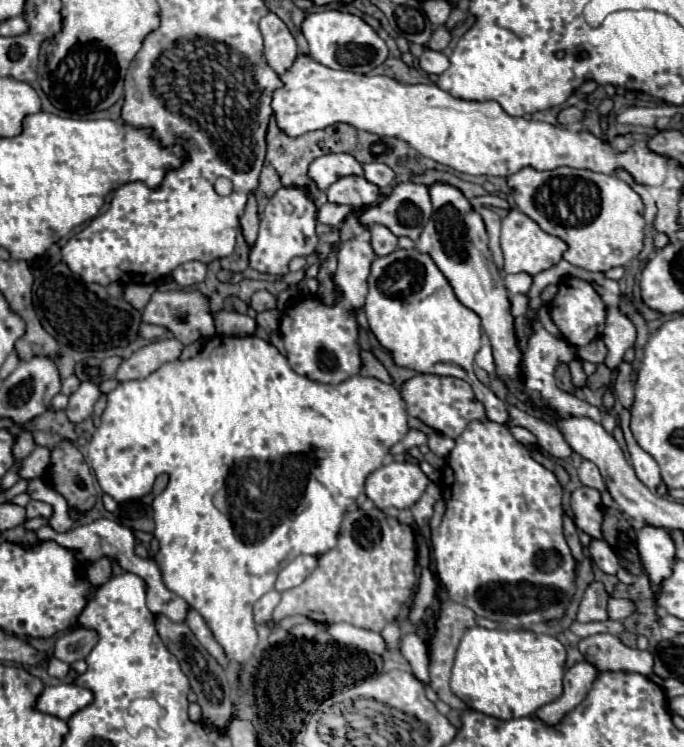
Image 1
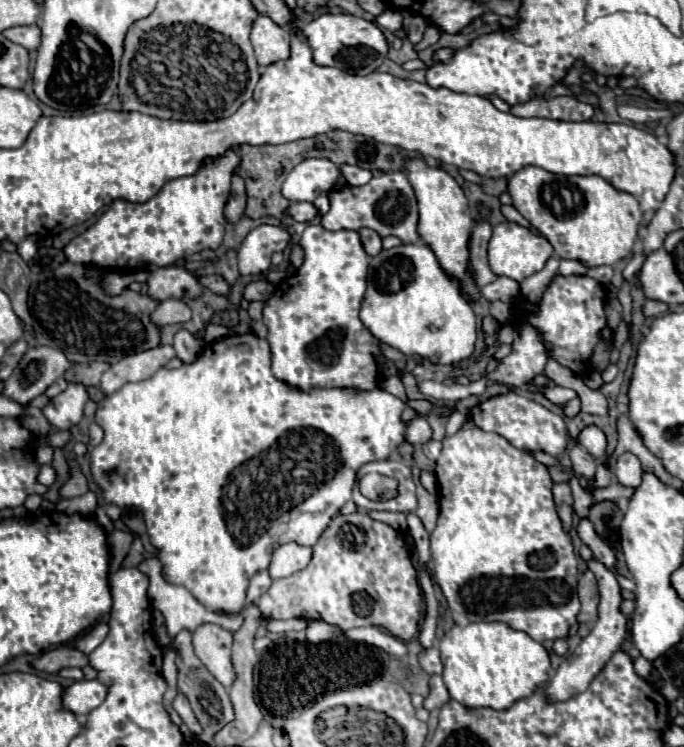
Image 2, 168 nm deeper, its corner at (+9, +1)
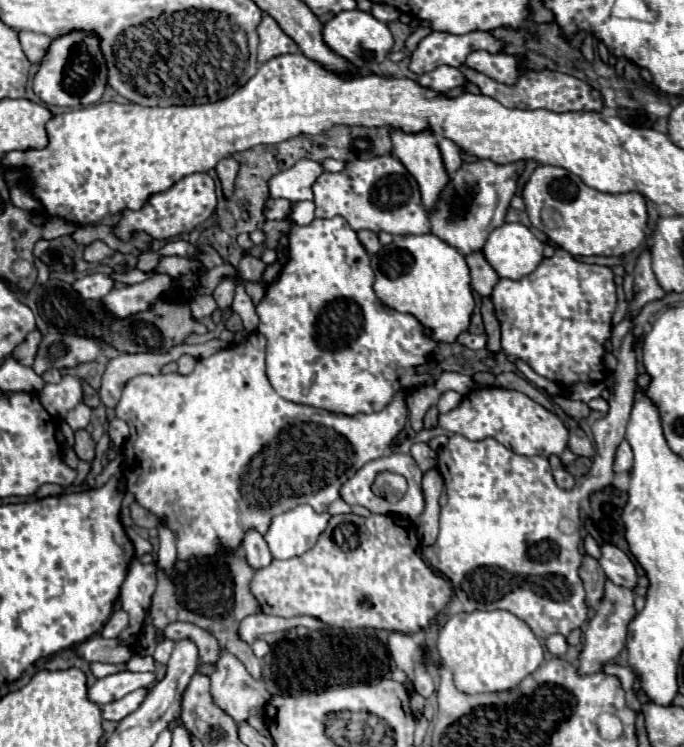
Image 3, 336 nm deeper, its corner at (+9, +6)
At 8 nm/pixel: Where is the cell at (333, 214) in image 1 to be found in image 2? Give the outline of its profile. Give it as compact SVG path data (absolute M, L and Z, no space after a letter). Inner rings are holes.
M293 203L293 205L287 209L287 213L289 213L295 221L313 221L313 219L319 215L319 211L317 211L317 207L315 207L313 203Z

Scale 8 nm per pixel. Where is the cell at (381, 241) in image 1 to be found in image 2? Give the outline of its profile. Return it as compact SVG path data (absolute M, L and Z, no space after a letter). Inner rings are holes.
M361 229L359 235L361 235L361 243L363 243L367 255L377 255L377 253L383 249L383 247L381 247L381 237L379 237L375 231Z

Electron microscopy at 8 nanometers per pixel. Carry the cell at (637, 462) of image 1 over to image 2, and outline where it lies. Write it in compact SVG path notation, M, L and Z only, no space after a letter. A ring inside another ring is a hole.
M623 453L617 459L615 475L617 475L621 485L625 485L625 487L637 487L637 483L641 483L643 467L641 467L639 459L633 453Z

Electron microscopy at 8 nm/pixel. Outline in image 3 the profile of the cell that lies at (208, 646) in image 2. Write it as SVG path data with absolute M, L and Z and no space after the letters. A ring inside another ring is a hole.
M223 650L209 680L213 702L217 702L217 706L221 706L221 710L225 710L225 714L229 714L237 724L247 720L249 708L265 706L269 700L269 690L263 680L253 678L245 666L227 650Z

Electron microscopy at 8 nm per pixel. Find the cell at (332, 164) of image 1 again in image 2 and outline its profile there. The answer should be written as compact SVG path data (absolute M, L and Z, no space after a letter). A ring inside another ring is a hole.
M305 159L285 179L283 195L289 201L315 201L321 191L341 179L341 169L329 159Z

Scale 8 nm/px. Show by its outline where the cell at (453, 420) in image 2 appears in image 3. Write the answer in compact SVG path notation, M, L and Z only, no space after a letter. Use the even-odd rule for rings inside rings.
M445 392L443 396L441 396L441 400L439 400L439 404L437 404L437 408L439 408L439 412L441 414L445 414L445 412L449 412L449 410L453 410L453 408L457 408L459 406L459 402L461 402L461 394L457 394L457 392Z

